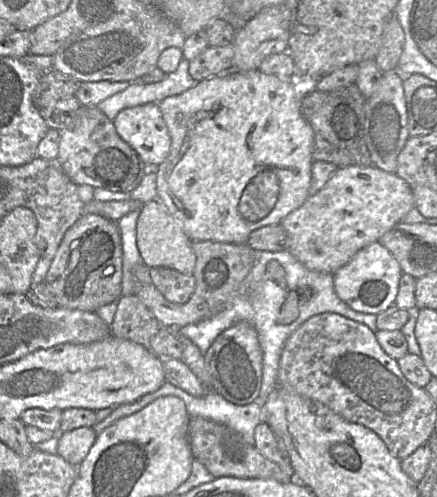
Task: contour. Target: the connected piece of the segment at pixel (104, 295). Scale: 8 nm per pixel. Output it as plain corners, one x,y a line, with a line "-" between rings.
83,213
83,215
81,215
81,217
64,234
57,252
50,264
44,283
55,296
58,302
58,307
95,312
98,308
104,305
115,301
117,302
122,296
122,242
118,224
103,215

